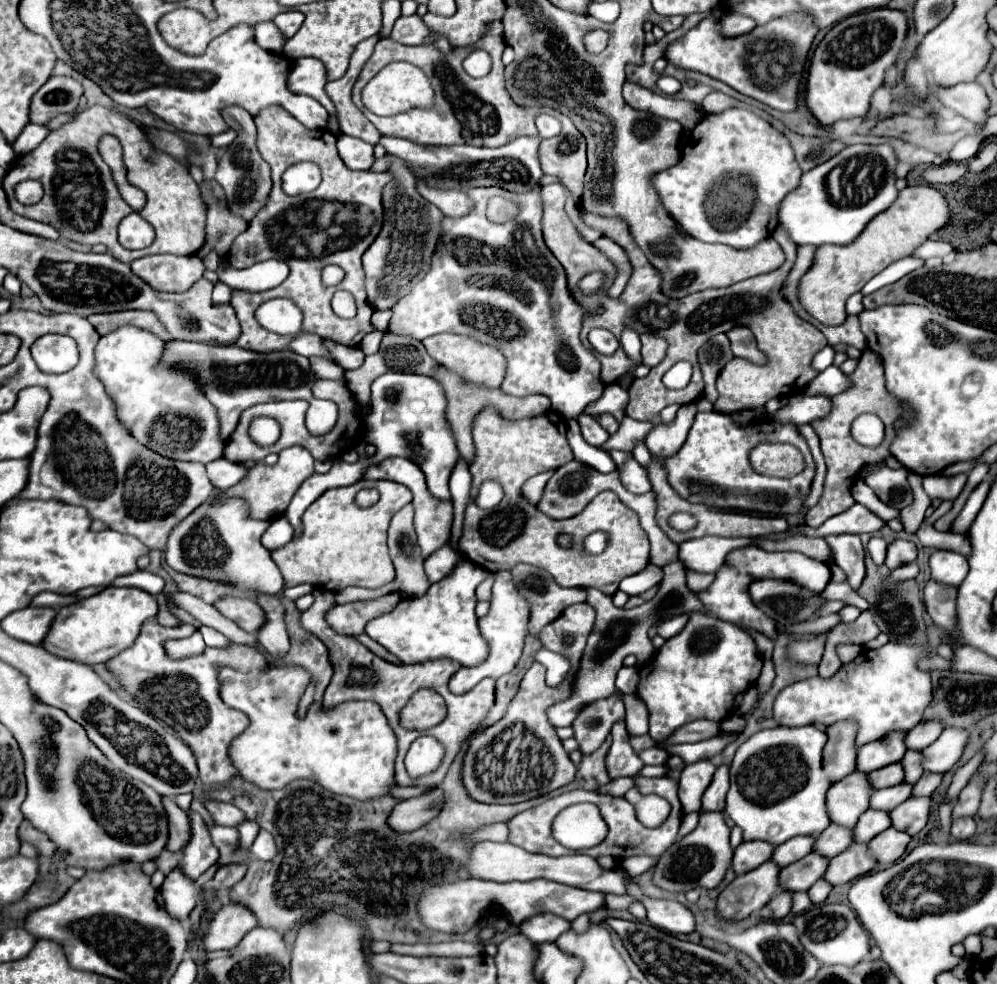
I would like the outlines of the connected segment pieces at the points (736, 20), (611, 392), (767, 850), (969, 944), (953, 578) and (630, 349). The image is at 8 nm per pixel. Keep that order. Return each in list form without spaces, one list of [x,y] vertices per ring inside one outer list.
[[[731,12],[721,18],[721,26],[723,26],[725,36],[739,36],[739,34],[751,32],[755,28],[755,22],[747,16],[739,16],[739,14]]]
[[[618,383],[608,384],[599,400],[591,403],[585,409],[586,414],[597,416],[602,413],[612,413],[620,423],[625,415],[629,394]]]
[[[743,842],[741,846],[735,848],[733,854],[735,874],[745,874],[759,868],[763,862],[771,858],[771,850],[775,850],[775,846],[767,842]]]
[[[967,936],[963,940],[963,946],[965,946],[967,956],[977,956],[981,952],[981,938],[979,936]]]
[[[935,552],[929,560],[929,566],[933,580],[951,586],[959,586],[969,572],[967,558],[957,552]]]
[[[625,328],[623,334],[621,334],[621,346],[623,350],[629,354],[629,358],[633,358],[635,362],[641,360],[641,340],[639,340],[639,334],[633,330],[633,328]]]

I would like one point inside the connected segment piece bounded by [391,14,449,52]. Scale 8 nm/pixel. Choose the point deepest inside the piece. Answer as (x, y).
(410, 30)

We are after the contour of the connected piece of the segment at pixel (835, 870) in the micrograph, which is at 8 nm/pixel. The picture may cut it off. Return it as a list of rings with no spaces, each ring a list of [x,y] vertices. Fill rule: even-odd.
[[[851,844],[851,848],[831,858],[829,868],[825,872],[825,880],[833,886],[847,884],[871,872],[875,866],[877,866],[877,860],[869,854],[867,844]]]

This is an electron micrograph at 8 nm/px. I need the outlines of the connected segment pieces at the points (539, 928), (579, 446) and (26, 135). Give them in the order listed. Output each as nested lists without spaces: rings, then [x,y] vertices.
[[[537,914],[521,924],[521,934],[529,936],[529,940],[533,940],[535,944],[543,944],[543,942],[555,942],[557,936],[561,936],[569,928],[571,924],[563,918],[551,914]]]
[[[569,420],[567,440],[569,440],[569,444],[571,444],[571,450],[573,450],[575,460],[579,460],[579,462],[583,462],[583,464],[587,464],[587,466],[603,472],[603,474],[613,472],[613,470],[617,468],[615,462],[611,460],[611,456],[609,456],[605,450],[595,448],[595,446],[589,446],[589,444],[583,440],[583,436],[581,436],[581,432],[579,432],[577,420]]]
[[[27,124],[25,126],[25,130],[21,132],[21,136],[15,140],[15,144],[13,144],[13,150],[15,150],[15,154],[19,156],[23,156],[23,154],[27,154],[27,152],[31,152],[31,150],[35,150],[47,136],[49,136],[49,126],[47,124]]]

